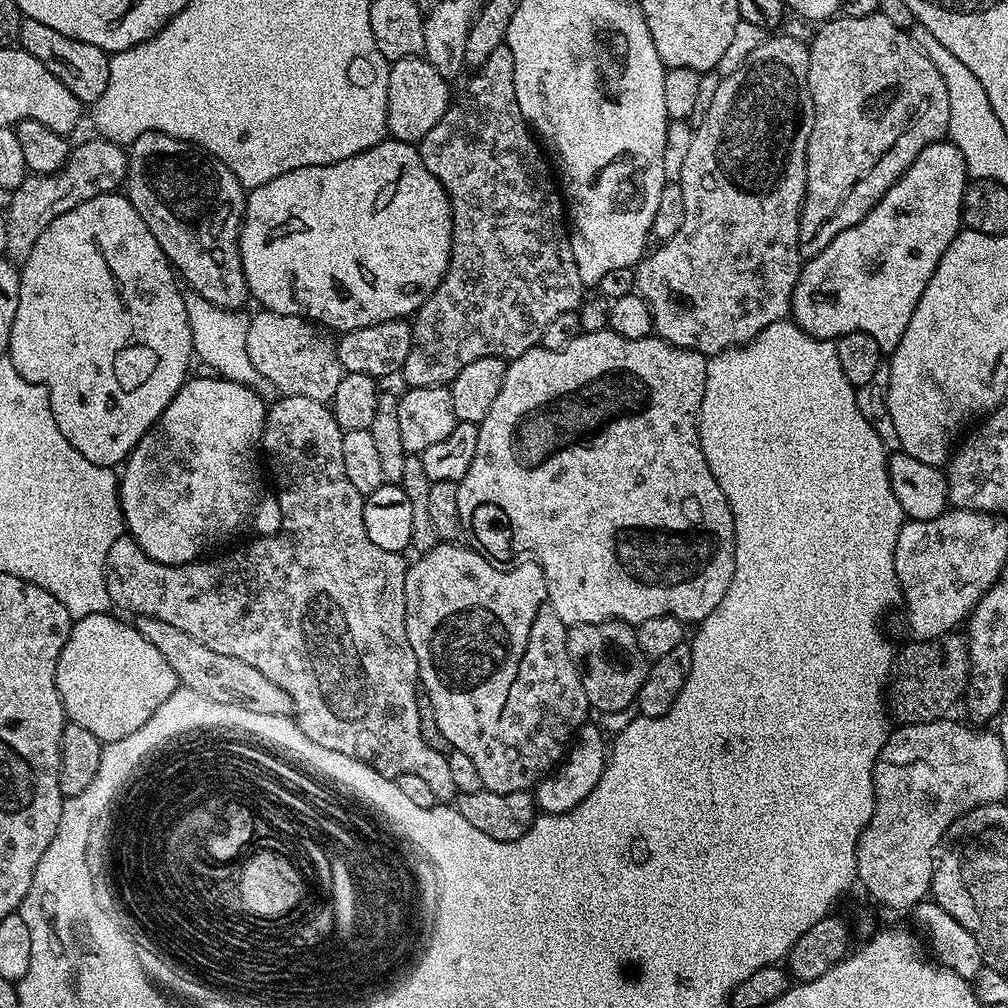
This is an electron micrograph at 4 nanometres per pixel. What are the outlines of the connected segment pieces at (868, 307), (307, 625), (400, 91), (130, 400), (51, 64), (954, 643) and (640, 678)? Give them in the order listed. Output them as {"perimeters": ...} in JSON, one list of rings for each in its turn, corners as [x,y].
{"perimeters":[[[[943,138],[936,144],[928,145],[922,149],[909,168],[898,178],[896,184],[886,190],[881,200],[870,209],[860,222],[842,230],[842,234],[838,234],[838,238],[834,238],[834,242],[830,242],[830,246],[826,246],[826,250],[822,250],[816,256],[803,261],[800,277],[794,286],[794,294],[792,295],[791,319],[803,332],[816,336],[819,340],[835,341],[851,332],[865,332],[870,334],[870,338],[874,338],[874,342],[878,342],[881,353],[891,354],[898,346],[898,342],[902,342],[902,334],[906,334],[906,326],[910,326],[910,317],[914,314],[914,306],[918,306],[918,298],[922,298],[922,290],[926,290],[926,282],[930,282],[942,254],[946,254],[946,246],[950,246],[950,242],[954,242],[956,235],[962,231],[960,211],[964,201],[964,192],[968,189],[969,183],[970,177],[966,158],[962,158],[962,150],[958,150],[958,146],[954,146]]],[[[284,394],[267,409],[264,417],[262,452],[266,457],[270,472],[270,467],[272,467],[273,474],[280,476],[278,499],[284,523],[279,532],[282,534],[286,534],[286,530],[304,532],[304,552],[290,556],[290,568],[266,566],[266,536],[256,536],[250,539],[252,541],[245,548],[236,548],[233,552],[226,553],[225,556],[214,557],[213,560],[201,558],[193,560],[191,564],[163,564],[151,560],[131,536],[121,534],[114,542],[114,546],[110,546],[110,554],[106,554],[104,563],[106,590],[117,609],[129,608],[130,611],[140,616],[153,616],[162,622],[170,622],[170,626],[178,626],[178,630],[190,634],[190,638],[202,642],[202,646],[210,646],[210,650],[218,650],[218,654],[230,654],[230,658],[238,658],[246,662],[246,666],[254,666],[258,674],[266,674],[266,678],[274,682],[274,686],[282,686],[282,690],[290,694],[296,725],[300,727],[302,734],[306,734],[306,738],[310,738],[312,742],[318,742],[318,746],[327,746],[330,750],[342,750],[342,754],[350,754],[350,758],[358,758],[366,762],[383,776],[395,778],[402,774],[414,774],[430,785],[430,790],[434,790],[434,798],[437,802],[452,802],[455,801],[458,793],[454,786],[454,777],[450,775],[448,757],[445,753],[430,750],[430,746],[426,746],[426,738],[422,738],[422,726],[418,722],[416,694],[420,684],[420,671],[418,658],[414,658],[414,646],[410,646],[410,638],[406,634],[404,583],[409,561],[403,560],[405,557],[399,552],[382,550],[382,546],[374,546],[374,542],[370,542],[370,534],[366,534],[364,525],[364,497],[358,490],[354,490],[350,478],[346,478],[346,462],[342,462],[344,434],[344,429],[338,426],[335,412],[323,400]]],[[[411,56],[391,61],[387,135],[393,140],[402,141],[404,144],[419,145],[420,140],[426,138],[426,134],[430,134],[430,130],[434,130],[434,126],[438,126],[438,122],[446,114],[446,110],[450,106],[448,88],[450,88],[449,81],[444,80],[442,74],[438,74],[438,70],[434,70],[434,66],[430,66],[430,62],[423,56]]],[[[114,191],[102,194],[98,198],[90,198],[90,202],[82,202],[74,206],[74,210],[66,210],[66,214],[58,214],[58,218],[54,218],[54,222],[50,222],[50,226],[42,230],[42,238],[34,242],[30,258],[26,258],[26,262],[20,268],[18,314],[14,314],[14,326],[10,330],[6,356],[12,361],[14,370],[18,370],[22,378],[26,378],[26,382],[46,386],[50,410],[54,414],[58,430],[62,430],[62,438],[66,438],[66,442],[70,442],[70,446],[74,446],[74,450],[78,450],[82,458],[103,468],[123,465],[128,453],[152,429],[152,425],[160,419],[166,406],[170,406],[174,394],[178,394],[178,390],[189,375],[190,365],[194,360],[184,292],[178,283],[178,276],[172,263],[166,258],[162,246],[158,246],[158,238],[150,234],[150,226],[146,226],[142,214],[134,210],[127,195]]],[[[27,18],[20,21],[19,47],[25,48],[70,94],[74,94],[85,105],[95,104],[102,94],[106,94],[106,82],[110,82],[110,56],[98,46],[90,46],[90,42],[78,42],[74,38],[66,38],[66,34],[58,34],[58,30],[50,30],[50,26],[37,20]]],[[[959,631],[947,632],[933,640],[913,639],[894,656],[894,671],[890,677],[890,716],[900,724],[921,724],[943,720],[968,691],[968,641]]],[[[622,620],[601,624],[573,624],[568,628],[568,657],[580,671],[588,703],[600,712],[620,712],[632,708],[648,677],[650,661],[638,646],[636,629]]]]}

